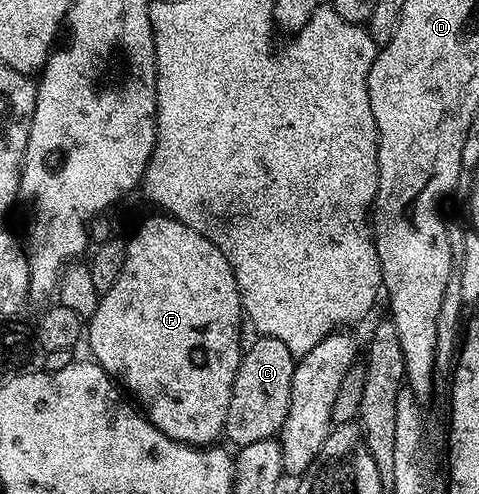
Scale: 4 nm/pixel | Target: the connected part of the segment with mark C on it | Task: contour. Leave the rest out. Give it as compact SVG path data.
M257 337L254 343L244 348L241 364L235 373L235 385L231 389L231 405L227 405L227 421L225 422L224 438L240 449L252 445L255 441L272 439L278 434L287 421L287 409L291 405L291 377L295 373L295 356L283 341L275 341L275 337Z

